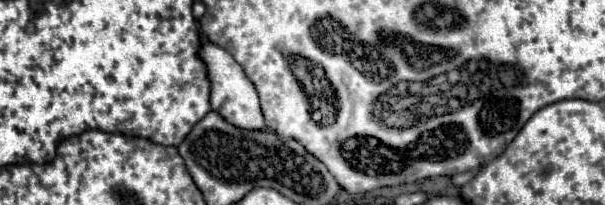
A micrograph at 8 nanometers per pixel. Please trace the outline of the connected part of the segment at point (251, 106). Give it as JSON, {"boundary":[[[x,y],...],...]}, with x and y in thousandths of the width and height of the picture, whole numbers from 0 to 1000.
{"boundary":[[[339,210],[332,229],[329,268],[342,307],[342,356],[345,356],[345,385],[349,385],[349,522],[352,522],[352,541],[359,541],[365,571],[372,571],[388,620],[435,629],[438,580],[431,561],[425,434],[418,424],[418,405],[405,366],[405,346],[398,346],[398,317],[369,229],[359,229],[352,210]]]}

